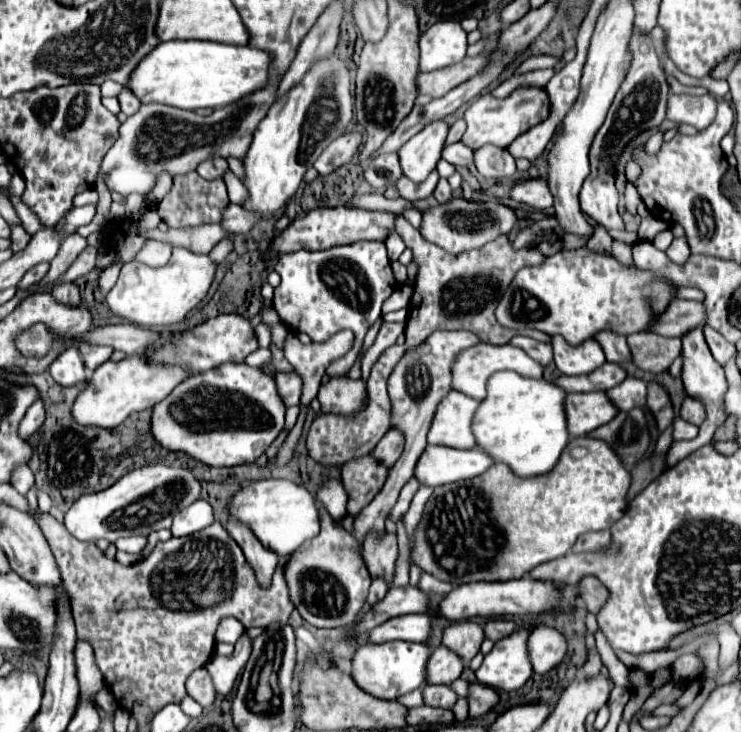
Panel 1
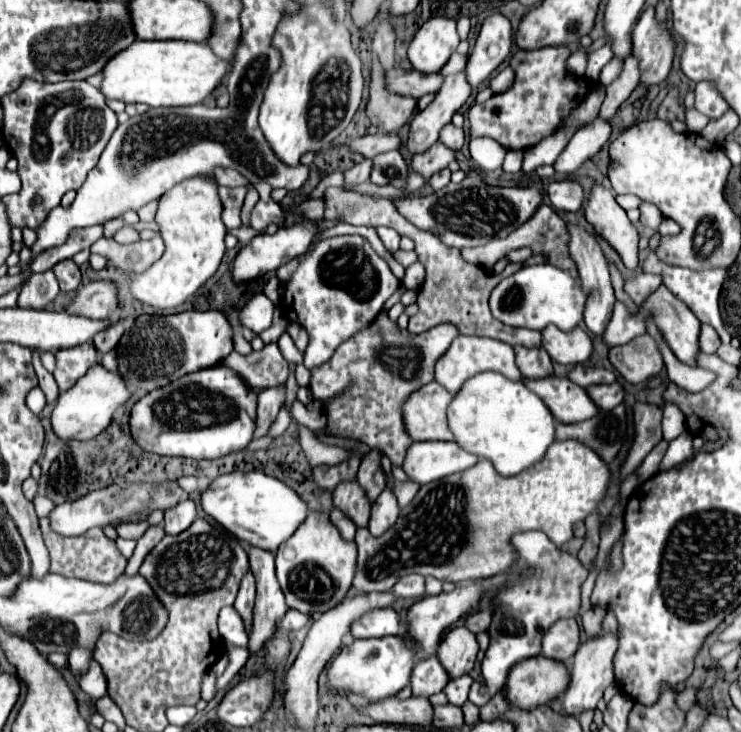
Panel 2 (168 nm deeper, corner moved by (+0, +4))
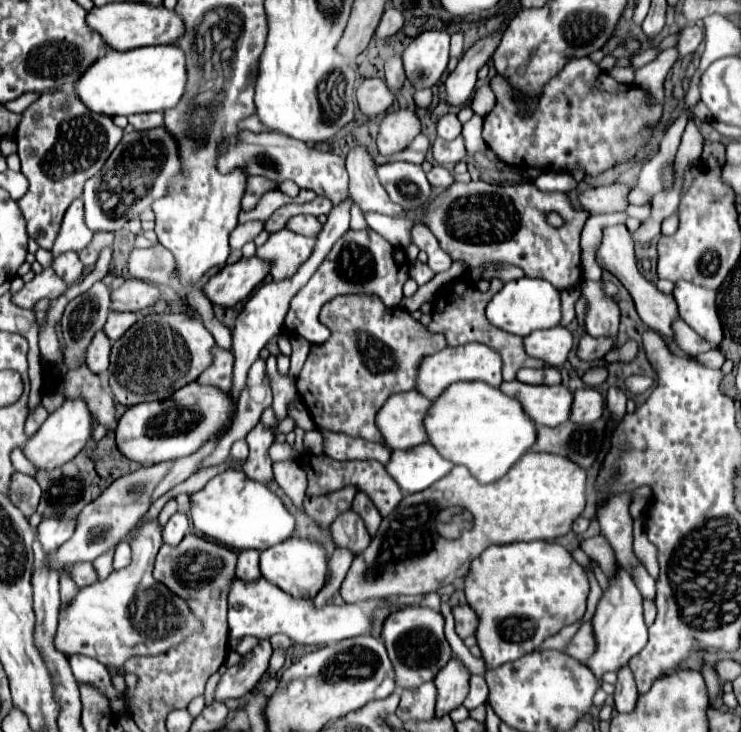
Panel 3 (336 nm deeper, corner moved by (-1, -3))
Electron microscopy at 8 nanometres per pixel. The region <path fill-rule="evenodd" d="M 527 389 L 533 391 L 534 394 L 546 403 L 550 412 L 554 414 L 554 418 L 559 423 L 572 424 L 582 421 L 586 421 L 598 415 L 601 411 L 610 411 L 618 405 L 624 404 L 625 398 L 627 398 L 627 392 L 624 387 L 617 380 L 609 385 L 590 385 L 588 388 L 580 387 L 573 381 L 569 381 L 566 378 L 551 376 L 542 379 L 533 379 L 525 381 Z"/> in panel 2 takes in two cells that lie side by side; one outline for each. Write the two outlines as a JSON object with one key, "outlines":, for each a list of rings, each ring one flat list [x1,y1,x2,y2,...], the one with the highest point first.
{"outlines":[[[551,376,533,379,525,381,525,385,539,395,559,423,586,421,601,412,585,388,566,378]],[[617,380,609,385,590,385,586,388,586,391,601,411,610,411,614,407,624,404,624,400,627,398,627,392]]]}

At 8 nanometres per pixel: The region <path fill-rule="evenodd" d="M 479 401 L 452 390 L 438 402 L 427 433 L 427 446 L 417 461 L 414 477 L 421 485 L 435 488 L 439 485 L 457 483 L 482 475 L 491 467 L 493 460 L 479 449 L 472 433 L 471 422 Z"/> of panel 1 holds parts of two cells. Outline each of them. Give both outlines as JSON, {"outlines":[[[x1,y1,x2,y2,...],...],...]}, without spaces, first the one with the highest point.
{"outlines":[[[452,390,438,402,427,444,468,450,477,447,471,422,479,401]],[[427,444,417,461,414,477,421,485,435,488,478,477,492,463,492,458,478,447,462,450]]]}

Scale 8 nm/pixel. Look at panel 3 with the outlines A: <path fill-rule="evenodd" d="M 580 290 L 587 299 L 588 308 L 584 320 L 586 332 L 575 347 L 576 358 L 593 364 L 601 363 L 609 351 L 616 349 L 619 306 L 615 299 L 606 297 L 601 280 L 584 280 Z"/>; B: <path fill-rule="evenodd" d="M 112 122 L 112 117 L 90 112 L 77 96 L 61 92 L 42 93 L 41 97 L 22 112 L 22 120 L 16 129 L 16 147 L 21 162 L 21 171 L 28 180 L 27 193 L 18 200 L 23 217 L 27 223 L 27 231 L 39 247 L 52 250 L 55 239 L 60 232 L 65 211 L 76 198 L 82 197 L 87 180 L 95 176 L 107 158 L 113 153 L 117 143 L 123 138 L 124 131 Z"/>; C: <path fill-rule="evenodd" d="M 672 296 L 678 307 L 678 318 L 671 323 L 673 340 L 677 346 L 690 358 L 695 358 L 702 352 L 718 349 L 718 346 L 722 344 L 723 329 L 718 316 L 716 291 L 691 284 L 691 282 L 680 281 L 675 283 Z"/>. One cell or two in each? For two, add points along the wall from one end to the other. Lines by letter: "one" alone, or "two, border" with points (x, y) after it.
A: two, border (585, 334), (592, 337), (615, 337)
B: one
C: two, border (678, 317), (688, 323), (714, 348)

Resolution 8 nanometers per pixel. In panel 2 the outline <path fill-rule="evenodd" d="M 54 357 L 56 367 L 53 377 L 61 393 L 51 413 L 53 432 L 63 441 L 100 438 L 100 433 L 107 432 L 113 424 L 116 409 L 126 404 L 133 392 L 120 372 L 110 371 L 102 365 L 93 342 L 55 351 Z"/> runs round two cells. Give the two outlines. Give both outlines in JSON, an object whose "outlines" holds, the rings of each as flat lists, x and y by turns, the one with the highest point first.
{"outlines":[[[93,342,55,351,54,357,56,367,53,377,61,392,72,388,92,365,100,361]],[[101,361,96,362,84,377,81,377,72,388,61,392,55,400,55,407,51,413,53,432,57,433,63,441,87,441,100,438,100,433,107,432,113,424,112,417,116,409,126,404,132,395,133,392,128,388,120,372,110,371,102,365]]]}

